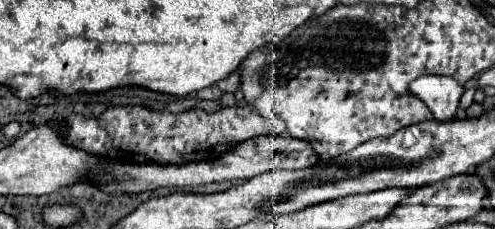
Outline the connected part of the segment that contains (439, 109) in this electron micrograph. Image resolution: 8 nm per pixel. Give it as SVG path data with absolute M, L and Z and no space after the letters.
M422 76L410 82L410 94L418 96L434 114L434 120L452 120L464 88L448 76Z

